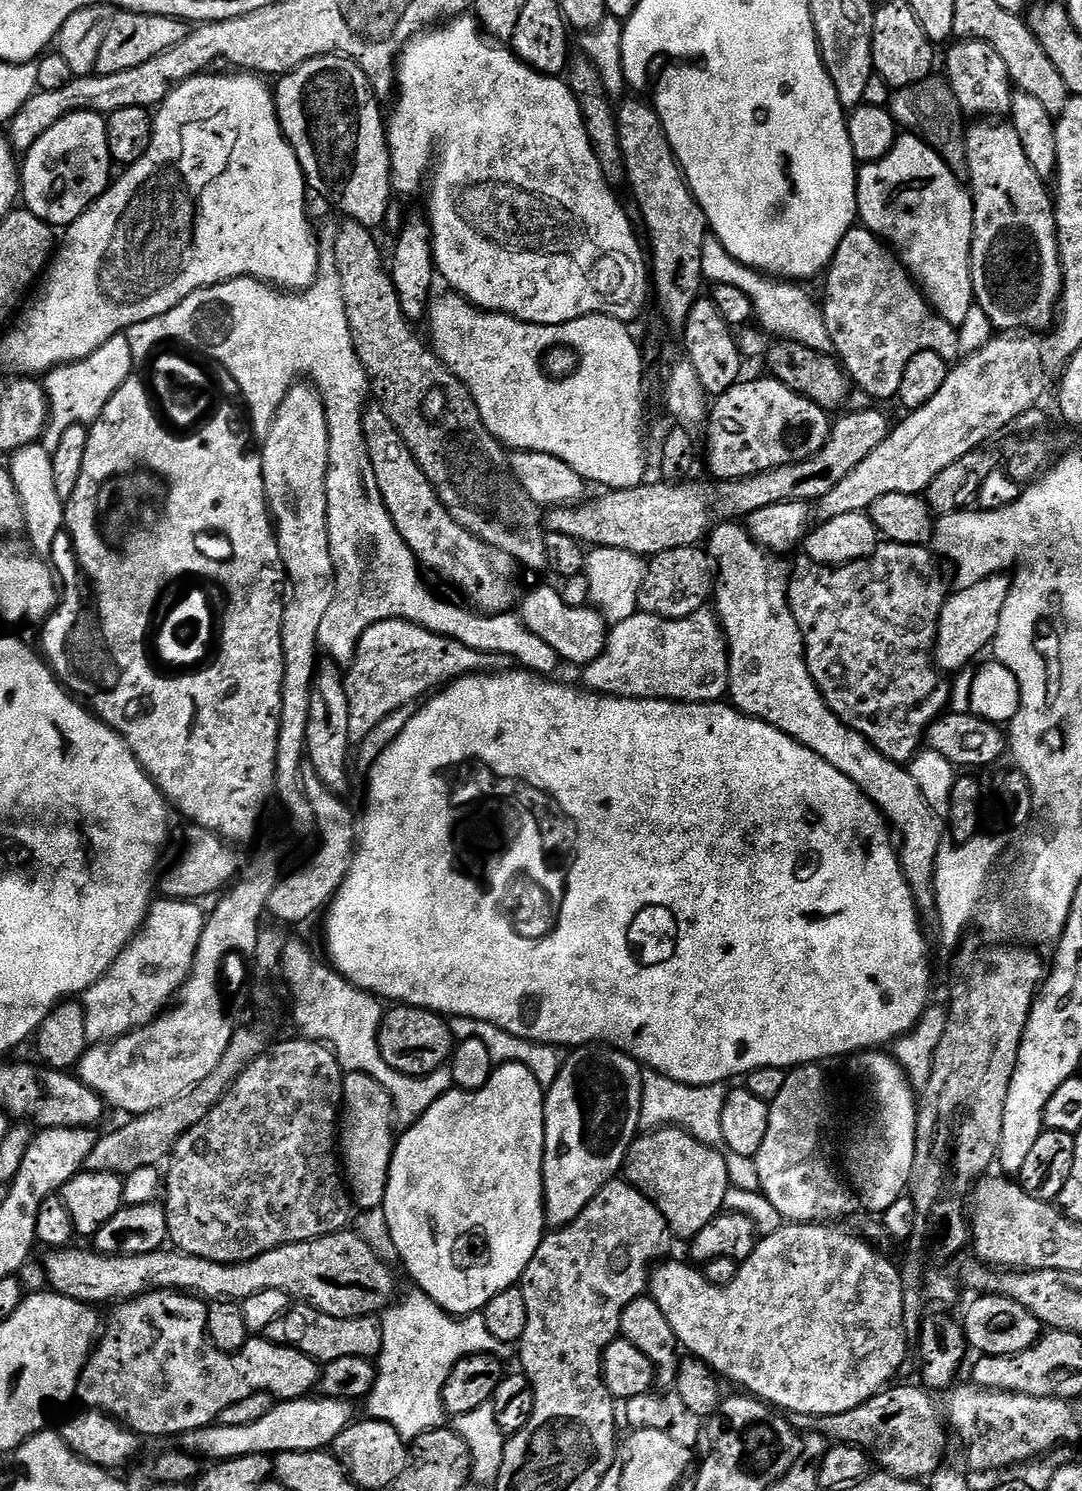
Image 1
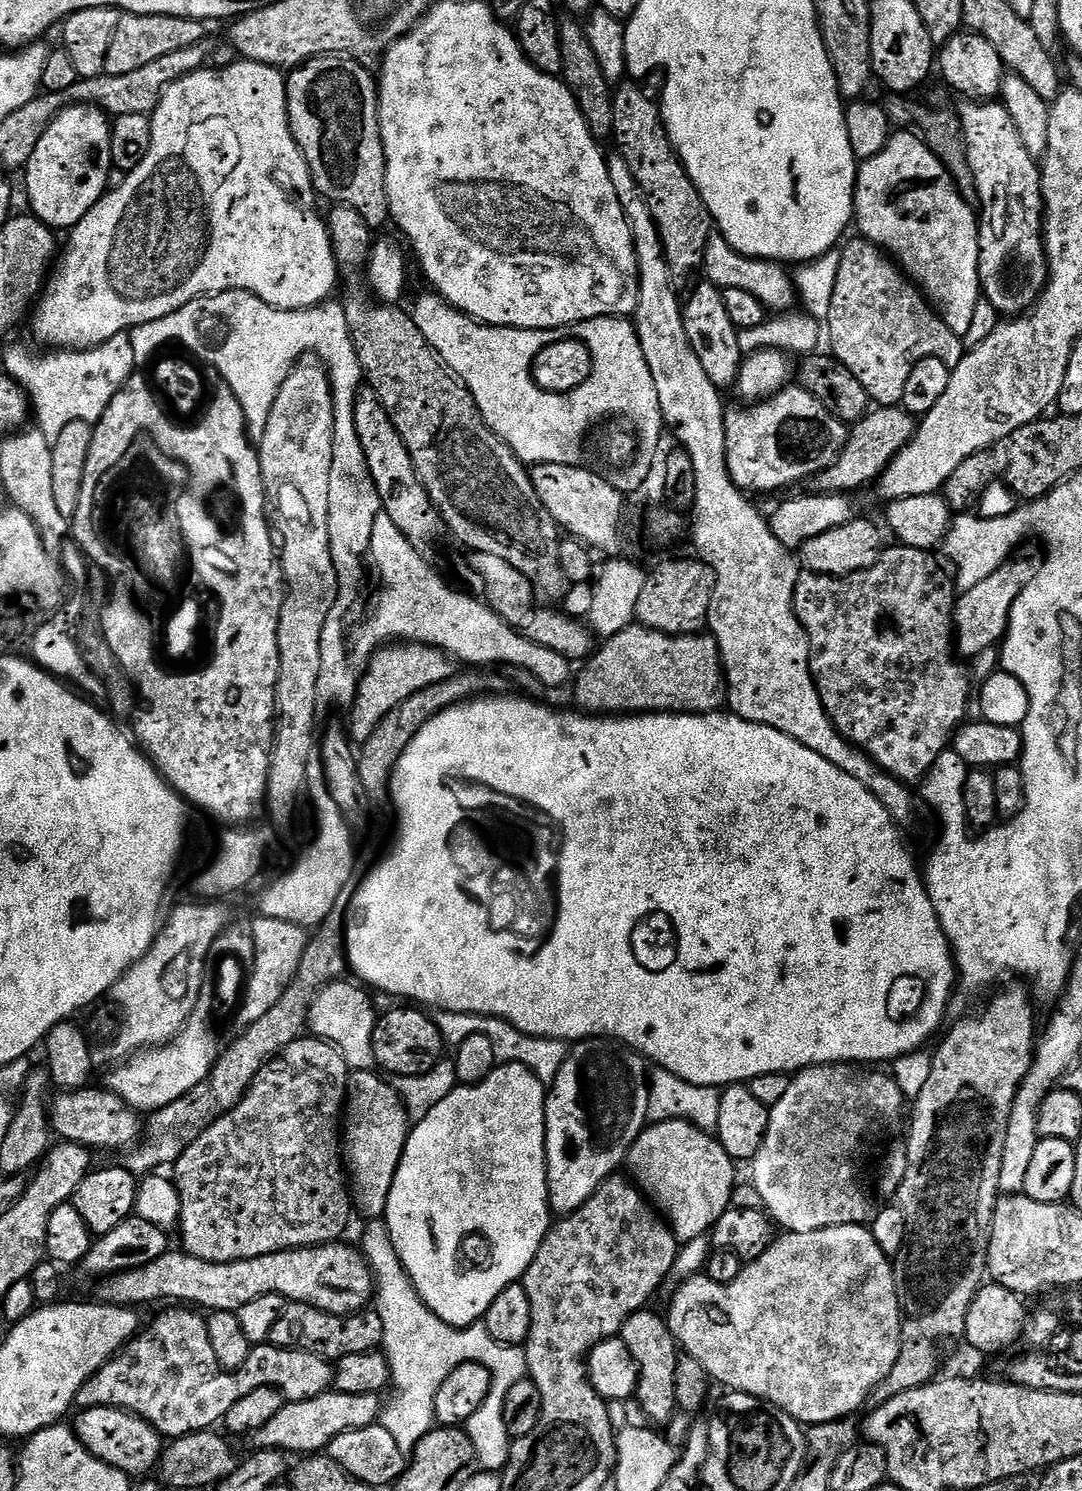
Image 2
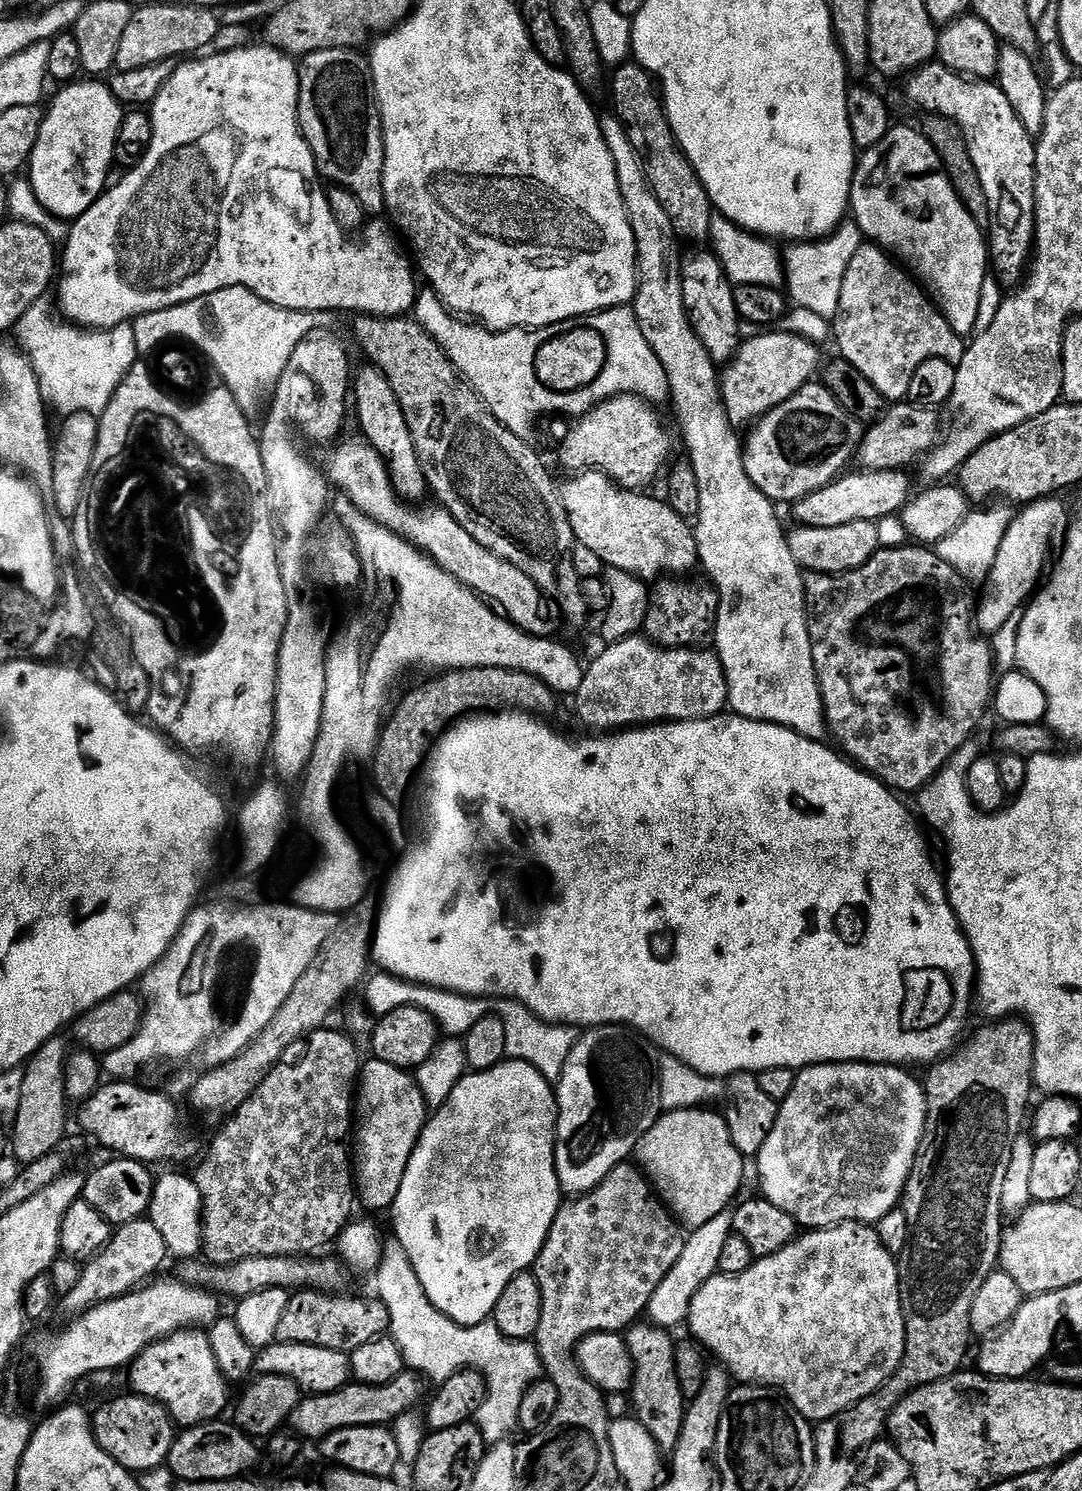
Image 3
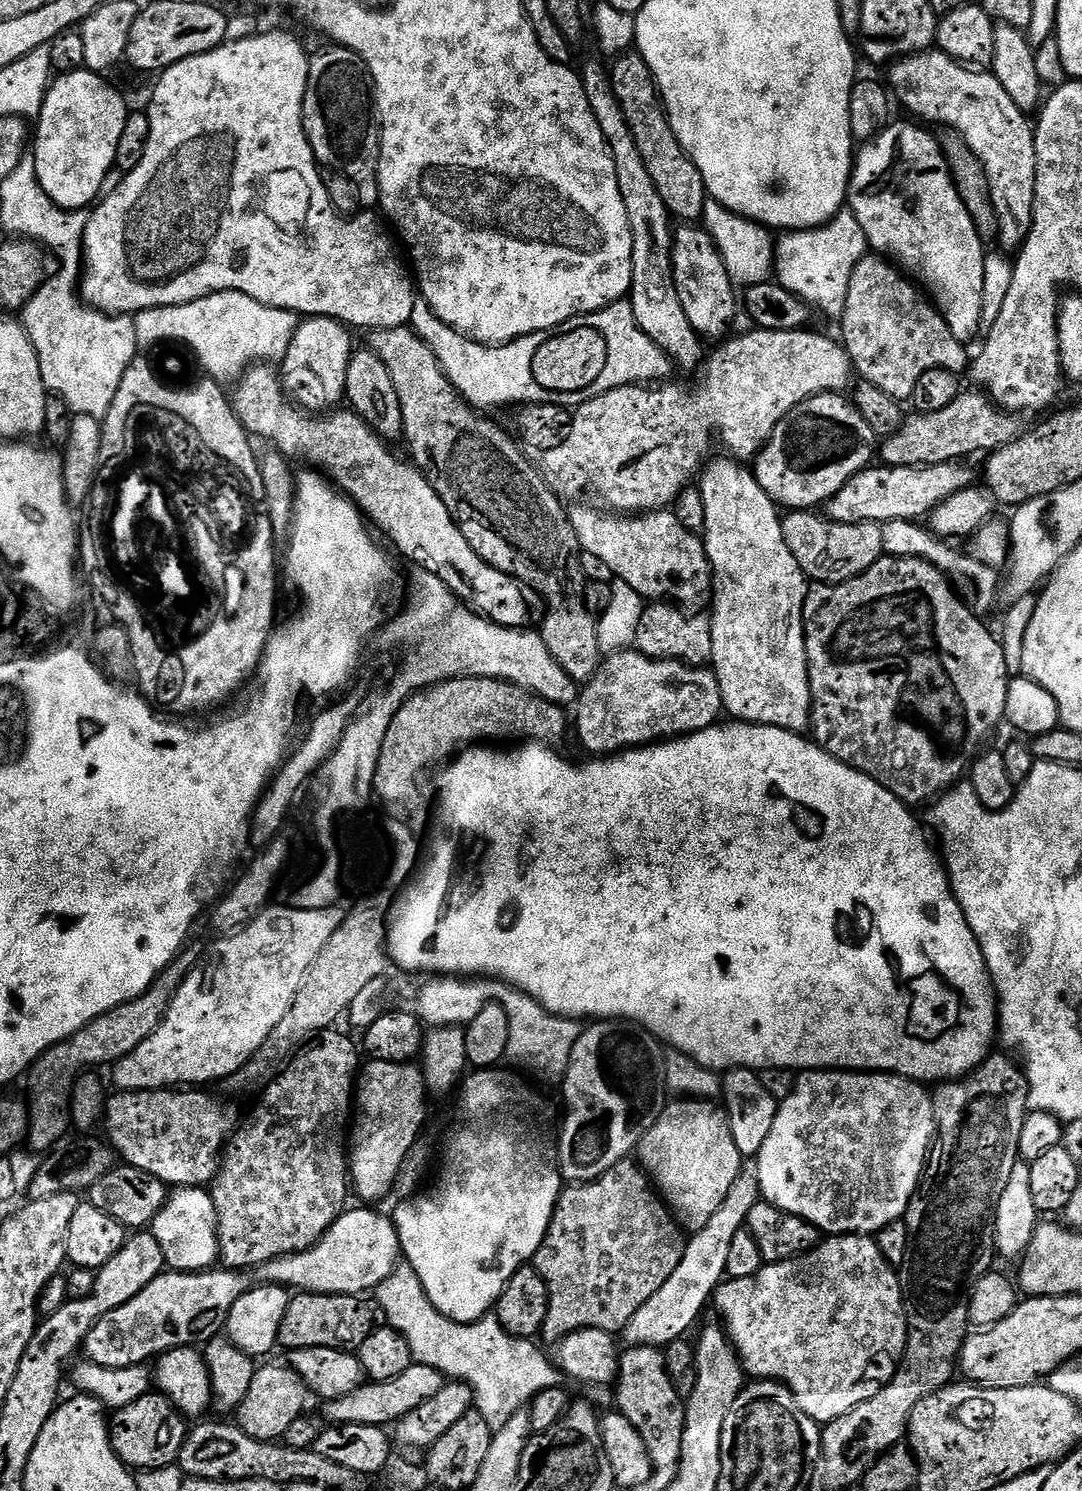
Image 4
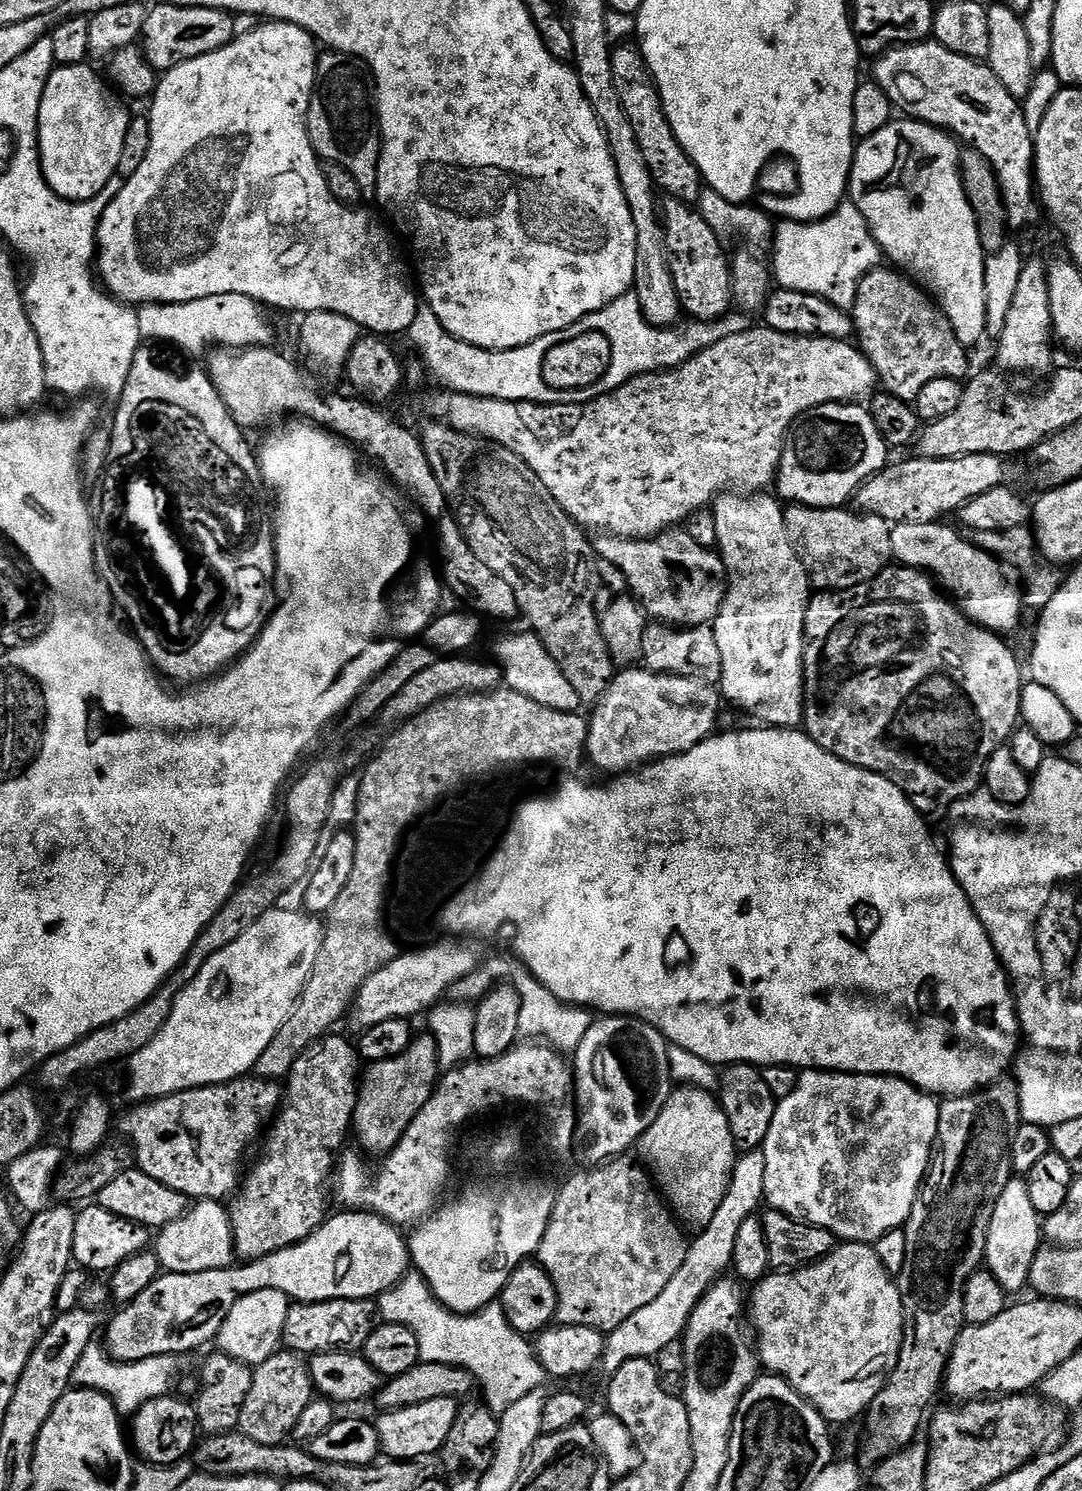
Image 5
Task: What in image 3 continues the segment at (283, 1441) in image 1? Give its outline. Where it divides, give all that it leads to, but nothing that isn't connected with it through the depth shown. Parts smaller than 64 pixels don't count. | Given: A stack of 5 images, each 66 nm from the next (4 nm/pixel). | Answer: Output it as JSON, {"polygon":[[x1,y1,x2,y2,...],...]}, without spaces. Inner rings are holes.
{"polygon":[[411,1370,398,1374,394,1382,385,1384,350,1382,346,1387,330,1394,309,1395,301,1399,290,1424,301,1437,309,1441,312,1439,313,1442,334,1434,334,1430,346,1430,350,1426,392,1426,400,1416,411,1413,420,1399,425,1399,424,1384,426,1385,425,1377]]}

